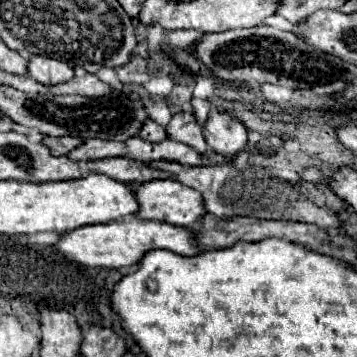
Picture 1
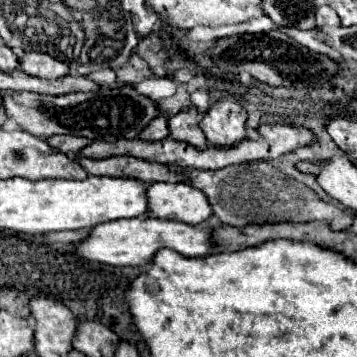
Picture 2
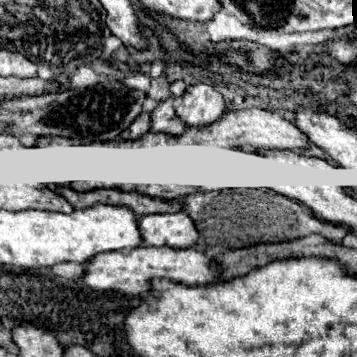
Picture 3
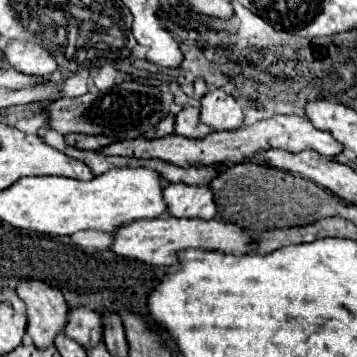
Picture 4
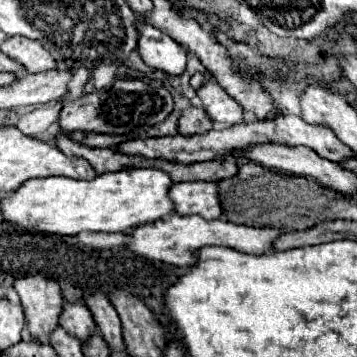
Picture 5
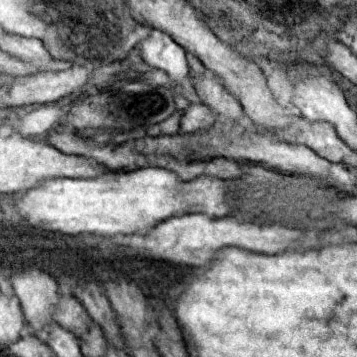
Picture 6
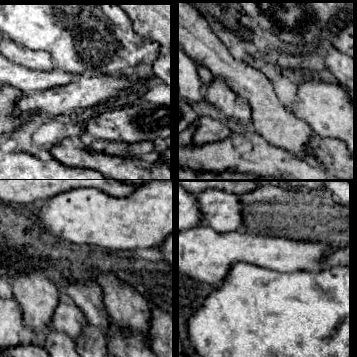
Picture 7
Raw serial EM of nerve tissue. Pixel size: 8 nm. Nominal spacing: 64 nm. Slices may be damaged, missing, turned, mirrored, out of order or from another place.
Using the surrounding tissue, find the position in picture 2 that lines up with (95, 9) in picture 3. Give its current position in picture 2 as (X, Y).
(122, 15)

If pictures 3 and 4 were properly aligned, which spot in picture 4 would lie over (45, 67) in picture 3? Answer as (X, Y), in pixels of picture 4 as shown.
(69, 66)

